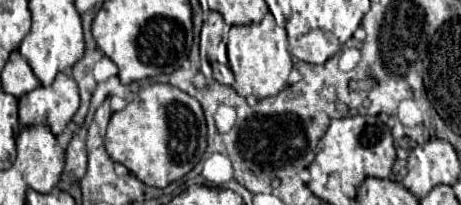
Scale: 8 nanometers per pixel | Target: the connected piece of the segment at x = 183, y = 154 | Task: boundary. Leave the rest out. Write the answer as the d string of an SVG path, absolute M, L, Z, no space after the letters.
M154 83L144 89L140 89L134 99L122 109L112 113L110 123L108 123L108 133L106 133L106 151L108 155L126 165L134 177L138 177L142 183L150 187L166 187L170 181L176 181L184 177L204 155L206 151L206 121L200 103L190 97L188 93L164 85L164 83Z

